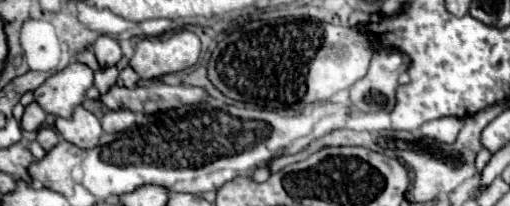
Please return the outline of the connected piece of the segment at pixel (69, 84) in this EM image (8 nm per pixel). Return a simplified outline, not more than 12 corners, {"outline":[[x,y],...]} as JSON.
{"outline":[[75,62],[35,90],[53,116],[71,116],[91,86],[93,70]]}

